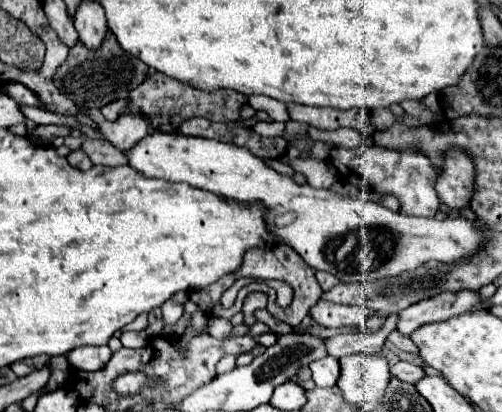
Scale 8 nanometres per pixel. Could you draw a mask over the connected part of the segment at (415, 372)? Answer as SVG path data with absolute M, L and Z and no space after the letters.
M398 361L396 365L390 367L390 375L392 375L392 377L398 377L398 379L402 379L402 381L406 381L406 383L416 383L418 379L422 379L424 371L422 371L422 367L414 365L414 363Z

